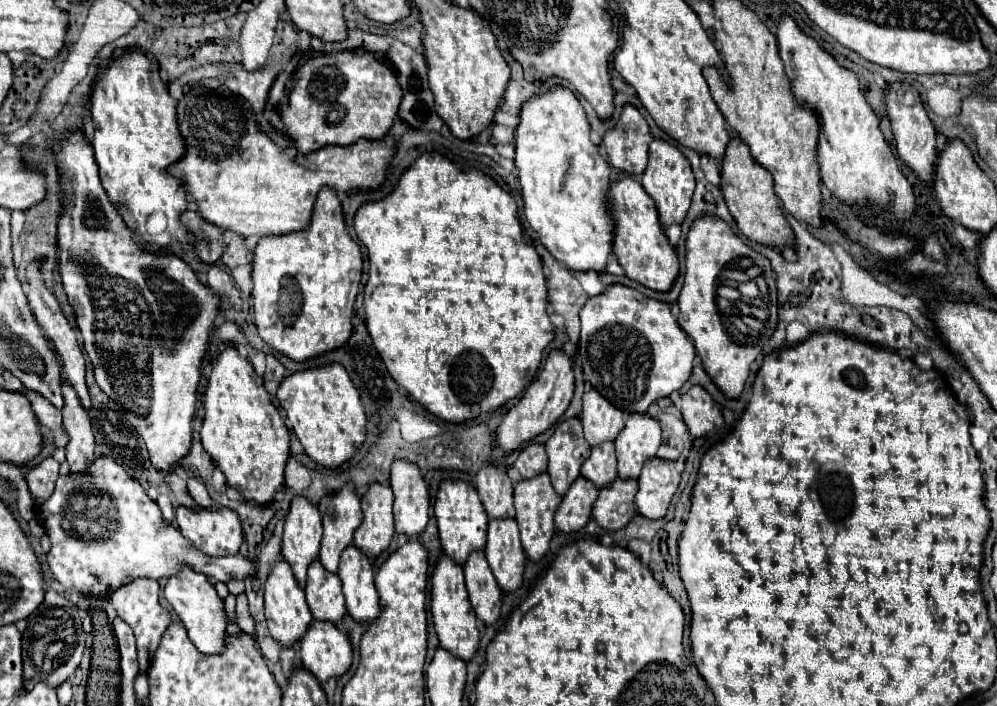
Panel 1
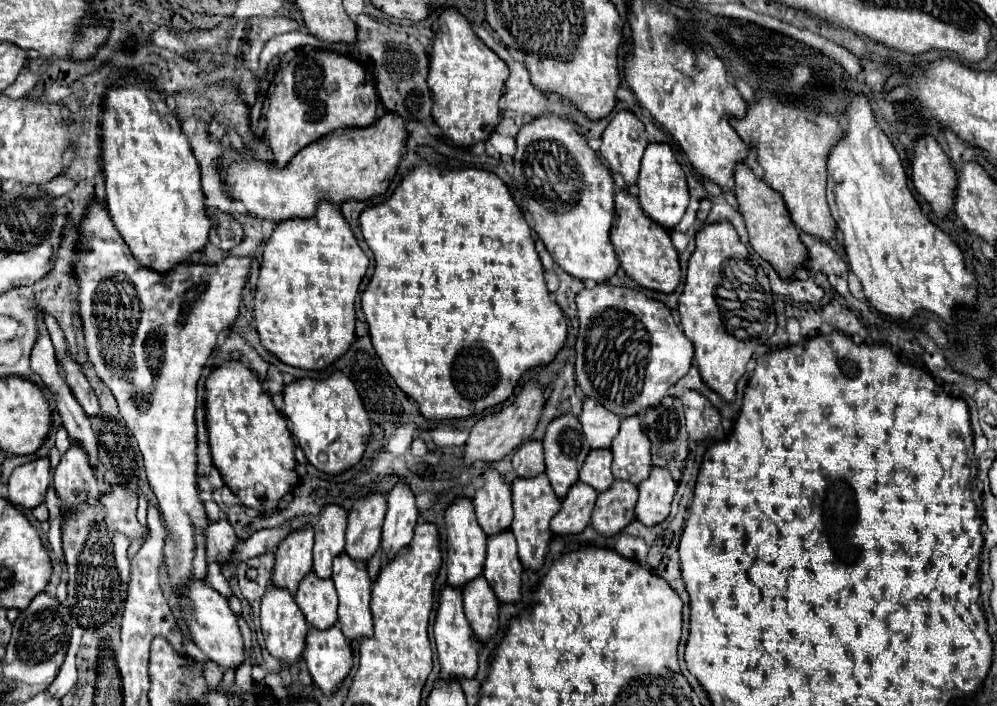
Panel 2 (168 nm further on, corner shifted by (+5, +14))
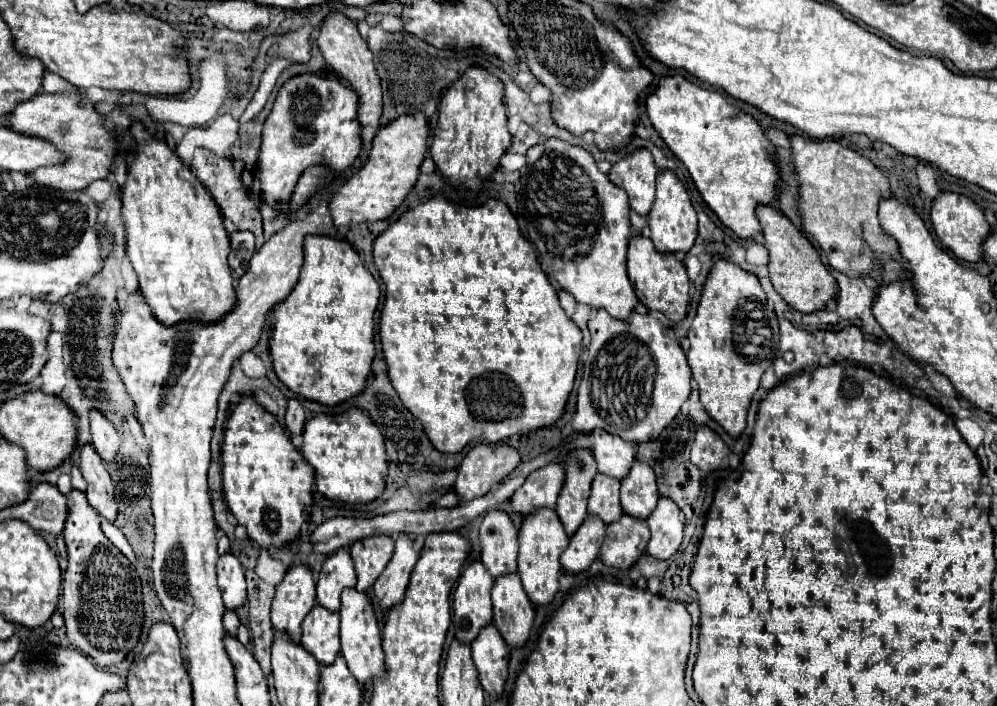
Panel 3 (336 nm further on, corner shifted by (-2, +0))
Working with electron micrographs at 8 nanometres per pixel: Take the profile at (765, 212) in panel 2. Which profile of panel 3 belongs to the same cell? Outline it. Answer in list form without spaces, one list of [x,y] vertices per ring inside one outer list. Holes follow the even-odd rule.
[[[758,206],[758,220],[762,224],[762,234],[770,250],[770,280],[776,292],[798,312],[816,312],[822,310],[830,300],[836,298],[838,286],[834,276],[822,264],[818,250],[810,244],[808,238],[774,206]]]

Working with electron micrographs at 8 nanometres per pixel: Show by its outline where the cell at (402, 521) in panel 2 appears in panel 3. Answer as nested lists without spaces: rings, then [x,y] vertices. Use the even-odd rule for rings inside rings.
[[[400,534],[394,546],[394,556],[374,582],[374,598],[384,612],[392,610],[404,600],[410,572],[418,562],[420,552],[414,550],[414,542],[408,534]]]

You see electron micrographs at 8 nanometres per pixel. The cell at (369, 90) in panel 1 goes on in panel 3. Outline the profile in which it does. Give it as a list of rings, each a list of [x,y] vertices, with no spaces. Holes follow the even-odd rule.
[[[300,74],[290,78],[280,88],[262,130],[256,168],[266,204],[270,204],[278,212],[288,212],[292,190],[296,188],[298,178],[306,168],[322,164],[334,176],[338,176],[356,162],[360,144],[358,98],[350,86],[346,86],[336,76]]]

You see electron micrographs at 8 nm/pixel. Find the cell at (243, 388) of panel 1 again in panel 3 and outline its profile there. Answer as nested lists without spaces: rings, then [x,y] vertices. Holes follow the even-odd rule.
[[[244,396],[232,410],[226,422],[224,444],[222,444],[222,490],[226,504],[240,526],[246,528],[248,538],[260,548],[282,548],[288,542],[300,538],[302,524],[310,520],[312,508],[312,486],[314,486],[314,470],[302,458],[302,454],[292,446],[290,436],[284,432],[276,416],[268,414],[254,396]]]

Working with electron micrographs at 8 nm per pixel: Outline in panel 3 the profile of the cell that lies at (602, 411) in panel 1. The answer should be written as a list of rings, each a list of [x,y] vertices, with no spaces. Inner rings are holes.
[[[594,430],[592,442],[598,472],[624,480],[634,462],[634,446],[618,436],[604,434],[604,430]]]

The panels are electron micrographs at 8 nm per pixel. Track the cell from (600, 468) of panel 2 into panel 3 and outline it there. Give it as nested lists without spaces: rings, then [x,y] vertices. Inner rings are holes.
[[[604,474],[594,478],[592,494],[588,498],[588,514],[598,516],[604,524],[616,522],[616,518],[620,518],[620,482],[616,478]]]

